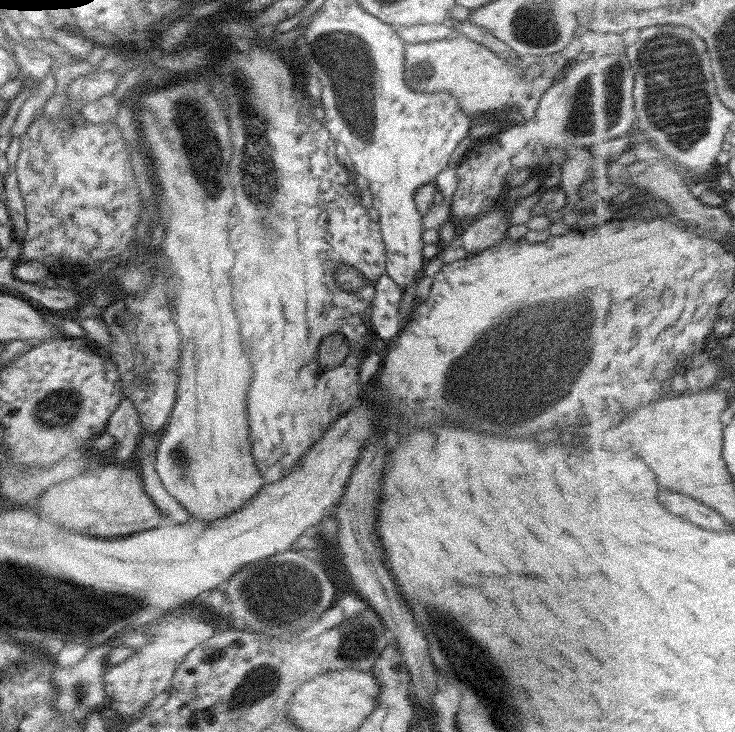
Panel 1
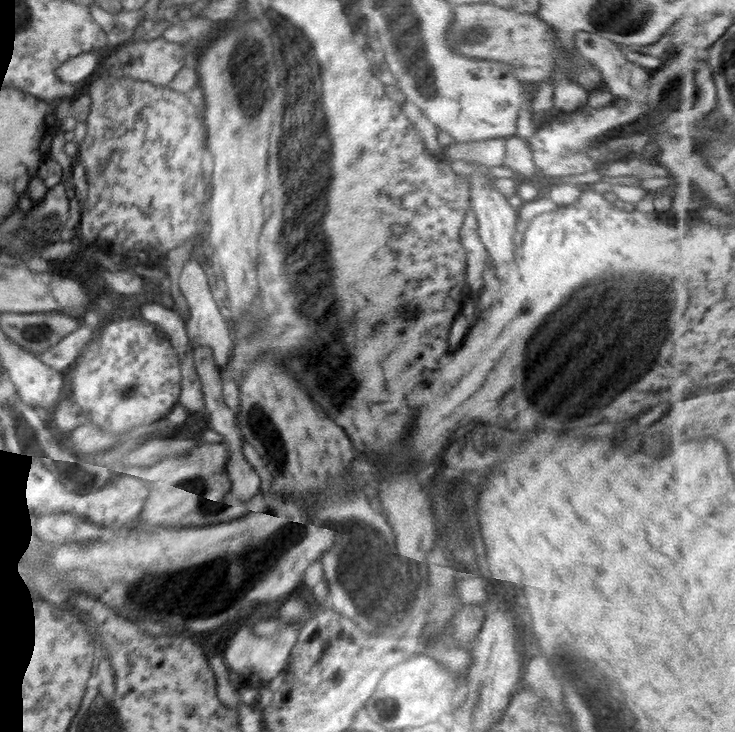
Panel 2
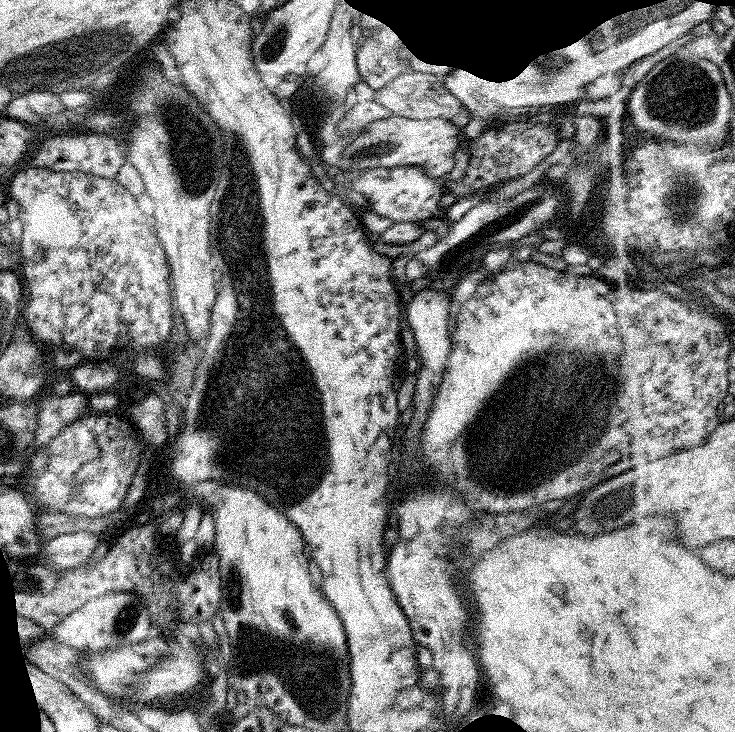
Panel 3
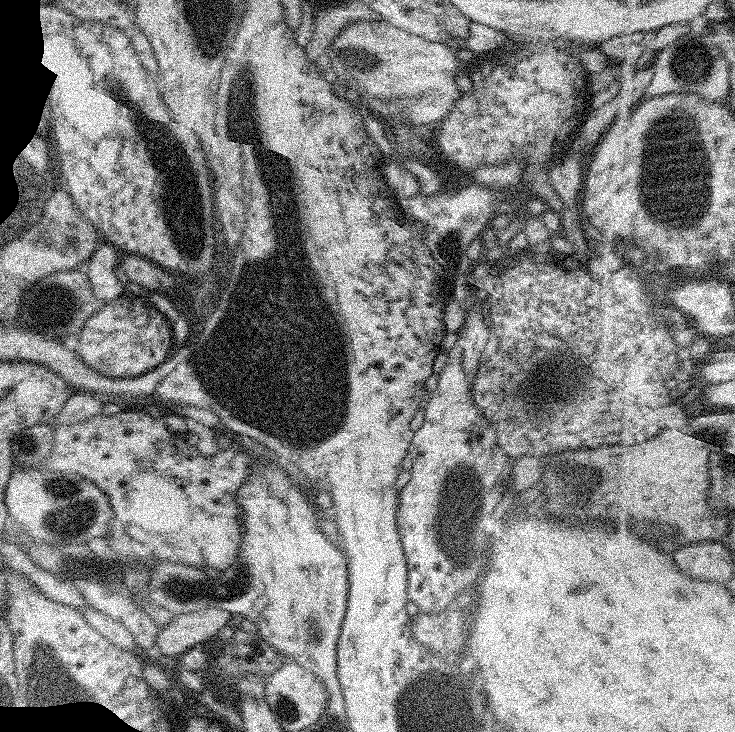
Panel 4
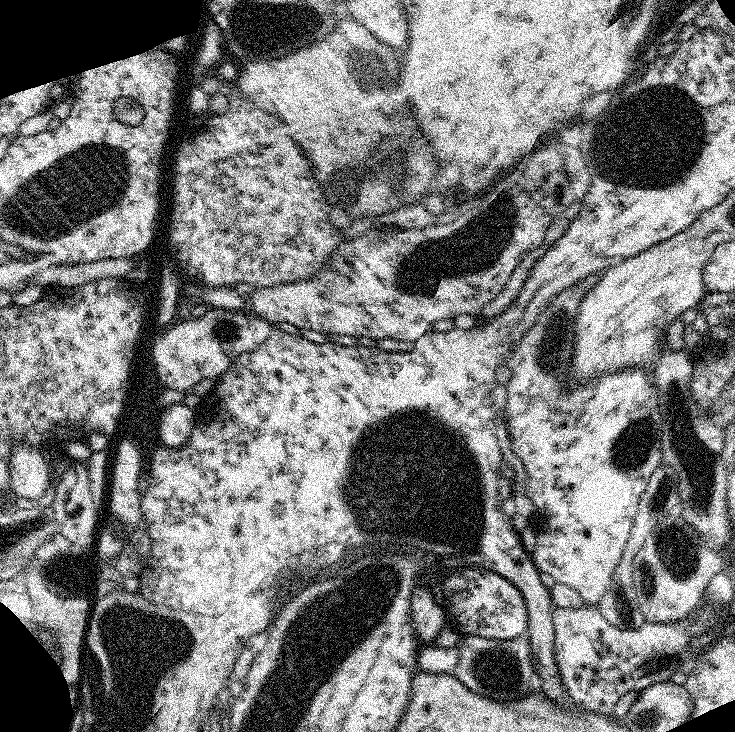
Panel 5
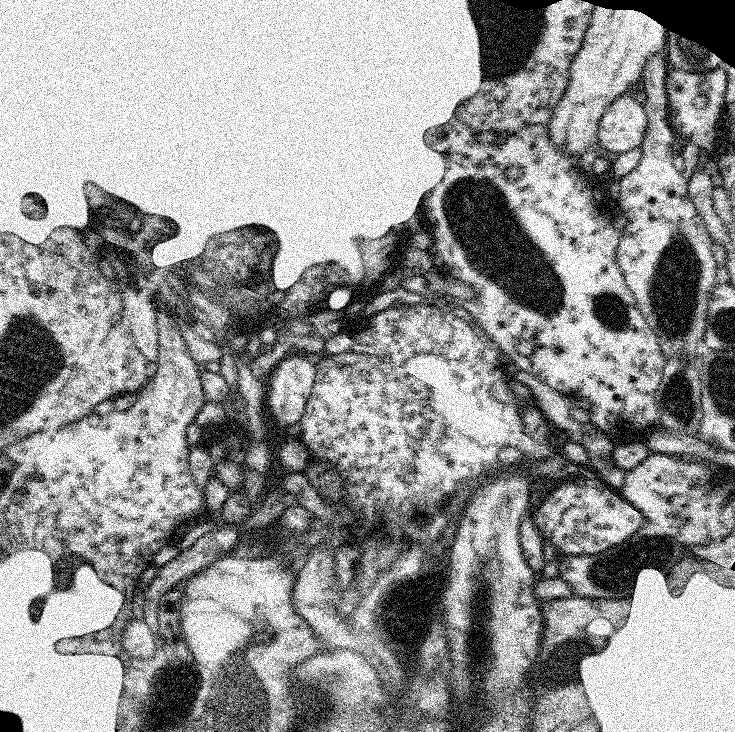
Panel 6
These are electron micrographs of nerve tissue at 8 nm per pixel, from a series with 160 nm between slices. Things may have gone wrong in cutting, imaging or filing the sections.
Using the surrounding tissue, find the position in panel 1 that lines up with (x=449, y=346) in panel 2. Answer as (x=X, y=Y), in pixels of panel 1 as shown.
(x=365, y=388)

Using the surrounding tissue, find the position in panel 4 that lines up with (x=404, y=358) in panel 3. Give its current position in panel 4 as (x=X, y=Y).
(x=440, y=328)

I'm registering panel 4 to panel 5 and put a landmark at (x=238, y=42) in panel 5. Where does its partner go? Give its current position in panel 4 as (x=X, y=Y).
(x=700, y=426)

